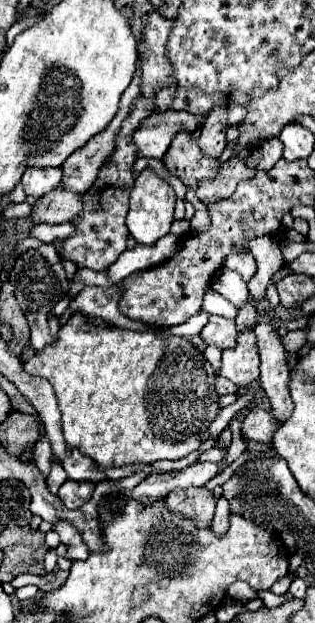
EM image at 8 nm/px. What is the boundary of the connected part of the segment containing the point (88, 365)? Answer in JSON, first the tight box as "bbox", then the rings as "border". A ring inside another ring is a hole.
{"bbox":[24,313,220,467],"border":[[[74,313],[68,319],[68,323],[58,331],[58,339],[52,345],[46,345],[32,359],[24,361],[26,373],[42,375],[54,387],[58,407],[62,411],[62,431],[64,431],[64,439],[66,439],[68,449],[78,449],[80,453],[92,457],[102,467],[122,467],[122,465],[128,465],[128,463],[142,465],[142,463],[152,463],[156,459],[182,459],[182,457],[186,457],[192,451],[198,451],[202,447],[202,437],[200,435],[210,427],[210,423],[216,419],[216,415],[220,411],[218,393],[216,393],[218,373],[206,361],[204,353],[200,353],[200,349],[184,337],[168,337],[168,339],[160,337],[160,333],[166,327],[158,327],[158,325],[146,325],[146,327],[148,327],[146,331],[128,331],[128,329],[120,329],[120,327],[114,327],[114,325],[112,327],[100,327],[100,325],[94,325],[84,313]]]}

